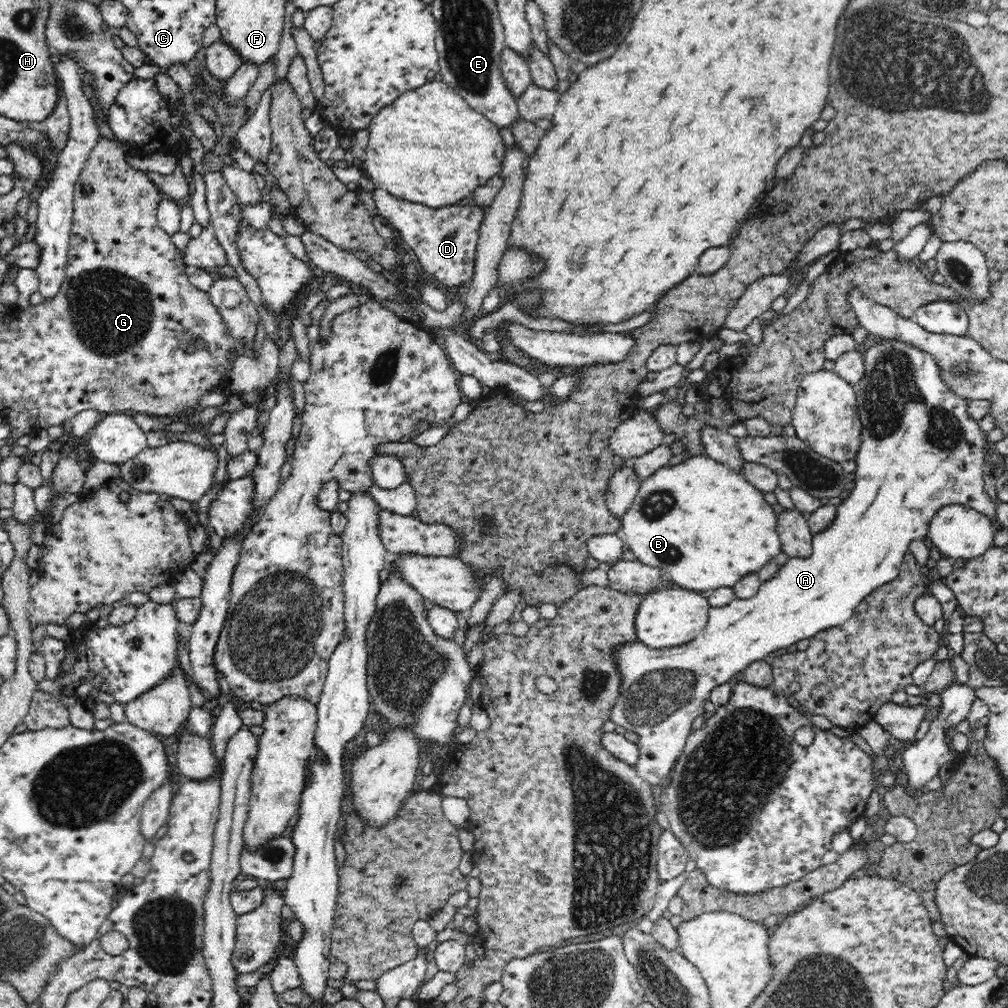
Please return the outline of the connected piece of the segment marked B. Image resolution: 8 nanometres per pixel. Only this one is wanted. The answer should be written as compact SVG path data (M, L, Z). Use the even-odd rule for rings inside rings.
M693 455L684 459L676 465L666 465L656 470L649 478L642 479L639 485L636 498L632 502L632 506L624 512L621 518L621 526L626 535L626 546L631 552L631 557L640 561L642 564L658 568L662 570L671 582L677 588L685 588L691 591L704 592L705 590L716 590L716 588L734 586L742 577L750 572L758 572L762 566L771 562L782 550L781 542L776 532L776 514L772 509L772 505L764 500L763 493L751 486L744 476L734 472L727 465L712 460L708 455Z

